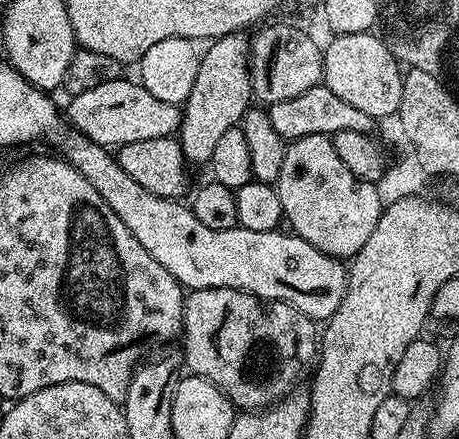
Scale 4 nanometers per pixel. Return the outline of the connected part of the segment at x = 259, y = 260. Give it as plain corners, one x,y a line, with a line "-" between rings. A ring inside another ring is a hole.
74,133
72,137
65,142
64,161
76,168
91,184
91,188
95,188
95,192
99,192
99,196
107,200
111,212
115,212
115,216
119,216
119,220
127,224
131,236
135,236
135,240
139,240
139,244
143,244
143,248
147,248
147,252
151,252
151,256
155,256
155,260
159,260
159,264
163,264
163,268
167,268
167,272
171,272
171,276
180,282
182,287
189,290
224,286
235,288
254,294
262,300
287,302
314,320
328,320
335,312
335,308
343,304
343,296
349,283
344,261
319,252
319,248
307,244
307,240
292,233
281,234
280,229
271,232
251,232
239,225
226,230
207,228
207,224
199,224
192,209
184,201
155,196
155,192
147,192
143,184
138,184
133,177
127,176
127,172
123,172
116,157
106,147
95,144
82,134

